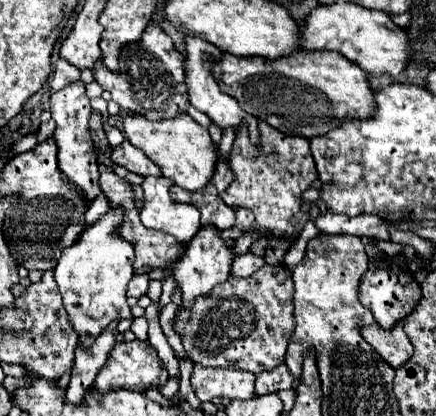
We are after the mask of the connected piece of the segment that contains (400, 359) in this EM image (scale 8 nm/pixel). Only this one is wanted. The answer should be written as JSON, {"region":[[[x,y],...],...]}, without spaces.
{"region":[[[376,323],[362,329],[362,337],[374,347],[374,351],[390,365],[400,367],[412,355],[412,343],[406,337],[402,323],[394,325],[394,329],[382,329]]]}

